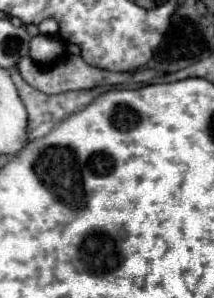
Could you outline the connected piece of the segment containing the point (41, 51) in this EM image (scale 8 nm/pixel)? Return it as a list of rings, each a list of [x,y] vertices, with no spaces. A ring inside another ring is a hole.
[[[38,34],[30,40],[30,58],[38,64],[48,64],[60,56],[64,56],[64,44],[58,36],[50,34]]]

